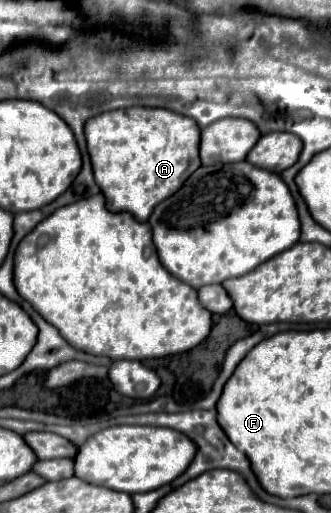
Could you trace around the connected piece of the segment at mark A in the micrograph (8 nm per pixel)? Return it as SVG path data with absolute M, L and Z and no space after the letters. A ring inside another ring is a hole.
M128 108L102 112L86 120L84 134L94 180L106 198L106 206L112 212L126 210L140 222L146 222L152 214L152 208L172 196L200 166L200 128L192 118L172 110ZM138 138L142 138L140 144Z

